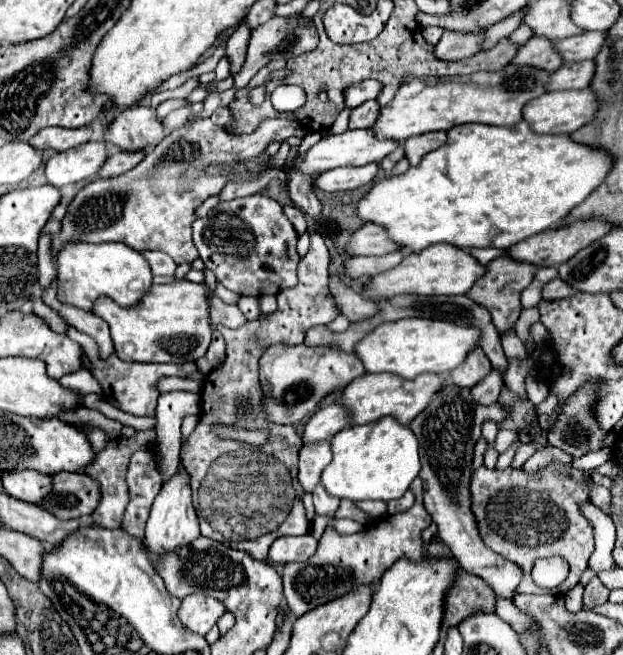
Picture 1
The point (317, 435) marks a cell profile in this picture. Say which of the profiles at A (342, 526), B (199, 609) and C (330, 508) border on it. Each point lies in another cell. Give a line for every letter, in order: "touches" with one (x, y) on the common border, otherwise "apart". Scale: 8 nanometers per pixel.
A: apart
B: apart
C: apart

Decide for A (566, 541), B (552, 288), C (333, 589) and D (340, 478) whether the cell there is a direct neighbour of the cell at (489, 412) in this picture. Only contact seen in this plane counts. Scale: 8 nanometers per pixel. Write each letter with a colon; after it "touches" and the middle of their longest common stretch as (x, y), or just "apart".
A: touches (483, 541)
B: apart
C: touches (427, 509)
D: touches (418, 448)

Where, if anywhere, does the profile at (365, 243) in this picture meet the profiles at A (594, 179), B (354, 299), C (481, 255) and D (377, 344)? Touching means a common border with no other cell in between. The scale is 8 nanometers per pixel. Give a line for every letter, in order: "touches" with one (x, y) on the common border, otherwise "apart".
A: touches (384, 231)
B: apart
C: apart
D: apart

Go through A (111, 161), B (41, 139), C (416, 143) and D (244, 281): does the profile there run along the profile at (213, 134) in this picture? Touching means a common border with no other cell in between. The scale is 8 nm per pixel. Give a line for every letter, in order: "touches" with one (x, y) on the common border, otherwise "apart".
A: touches (124, 172)
B: apart
C: apart
D: touches (192, 238)

